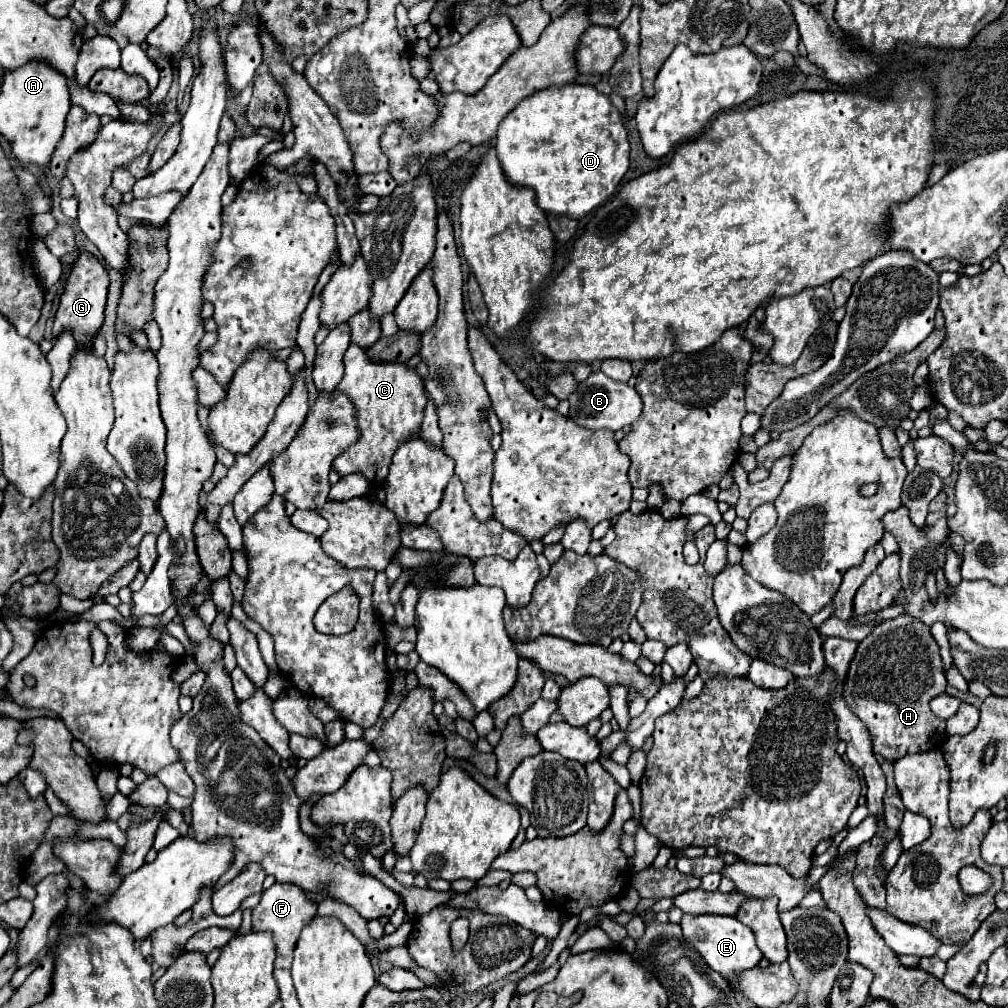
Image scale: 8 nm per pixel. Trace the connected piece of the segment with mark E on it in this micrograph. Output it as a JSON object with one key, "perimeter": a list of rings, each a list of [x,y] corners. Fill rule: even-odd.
{"perimeter":[[[685,915],[681,921],[681,927],[683,927],[685,939],[701,953],[705,963],[711,969],[715,969],[717,973],[721,973],[725,979],[735,975],[735,971],[747,971],[747,969],[757,967],[759,961],[763,959],[761,951],[757,949],[753,931],[747,925],[743,925],[737,917],[727,917],[727,915],[691,917],[691,915]]]}

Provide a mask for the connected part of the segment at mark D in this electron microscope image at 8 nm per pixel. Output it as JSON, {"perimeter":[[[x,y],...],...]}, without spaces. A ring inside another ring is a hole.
{"perimeter":[[[549,85],[535,95],[523,99],[499,125],[497,155],[503,171],[513,185],[531,187],[537,193],[537,203],[543,211],[553,215],[567,215],[571,219],[585,217],[591,209],[603,205],[621,183],[629,169],[629,139],[623,125],[623,115],[611,99],[599,93],[593,85]]]}

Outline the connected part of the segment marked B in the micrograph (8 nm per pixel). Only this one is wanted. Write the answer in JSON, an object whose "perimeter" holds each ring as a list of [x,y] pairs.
{"perimeter":[[[603,371],[591,373],[583,383],[577,385],[577,393],[569,395],[569,419],[573,419],[577,425],[597,431],[597,429],[623,429],[625,425],[631,425],[639,415],[641,415],[641,397],[639,393],[629,387],[627,383],[619,383],[613,381],[611,377],[607,377]]]}

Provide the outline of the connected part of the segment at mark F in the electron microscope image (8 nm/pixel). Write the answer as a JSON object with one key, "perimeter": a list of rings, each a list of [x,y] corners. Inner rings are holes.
{"perimeter":[[[275,883],[271,889],[267,889],[253,907],[253,931],[271,931],[275,949],[277,949],[277,967],[289,969],[293,961],[293,949],[301,935],[301,929],[309,923],[311,917],[315,917],[317,903],[309,901],[305,897],[305,891],[299,891],[299,887],[287,887],[287,883]]]}

